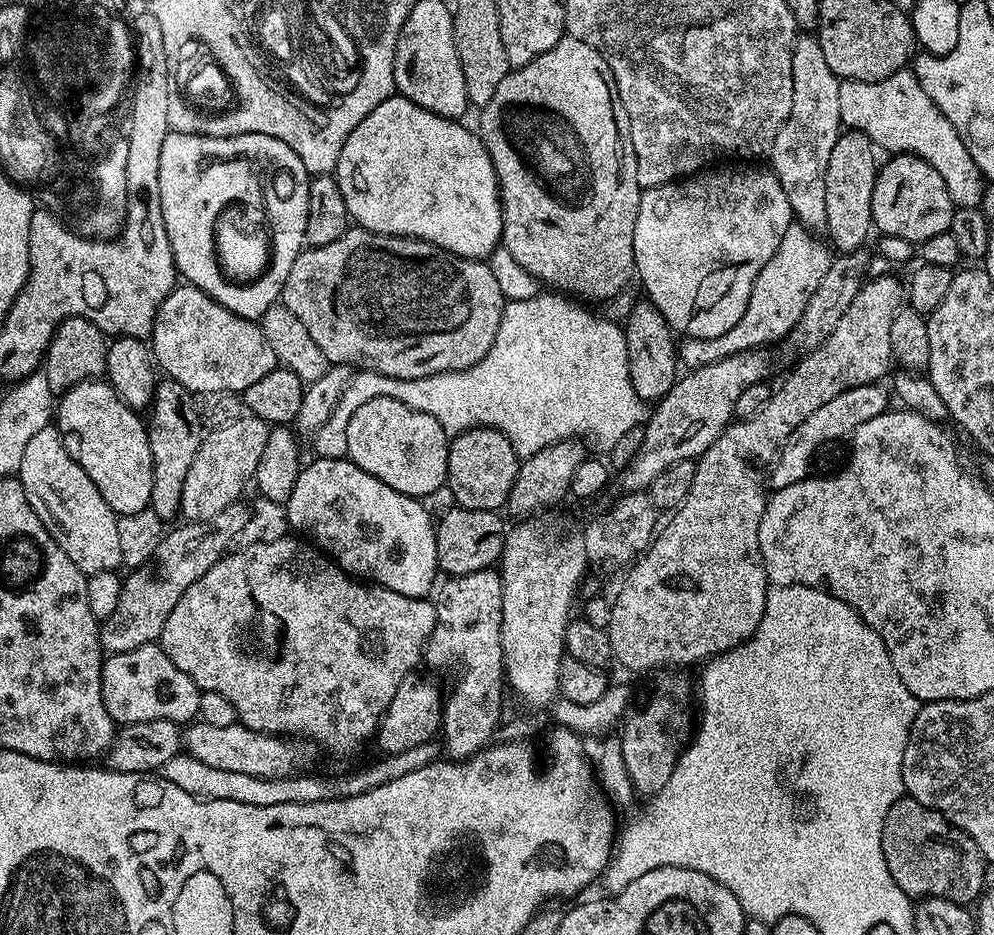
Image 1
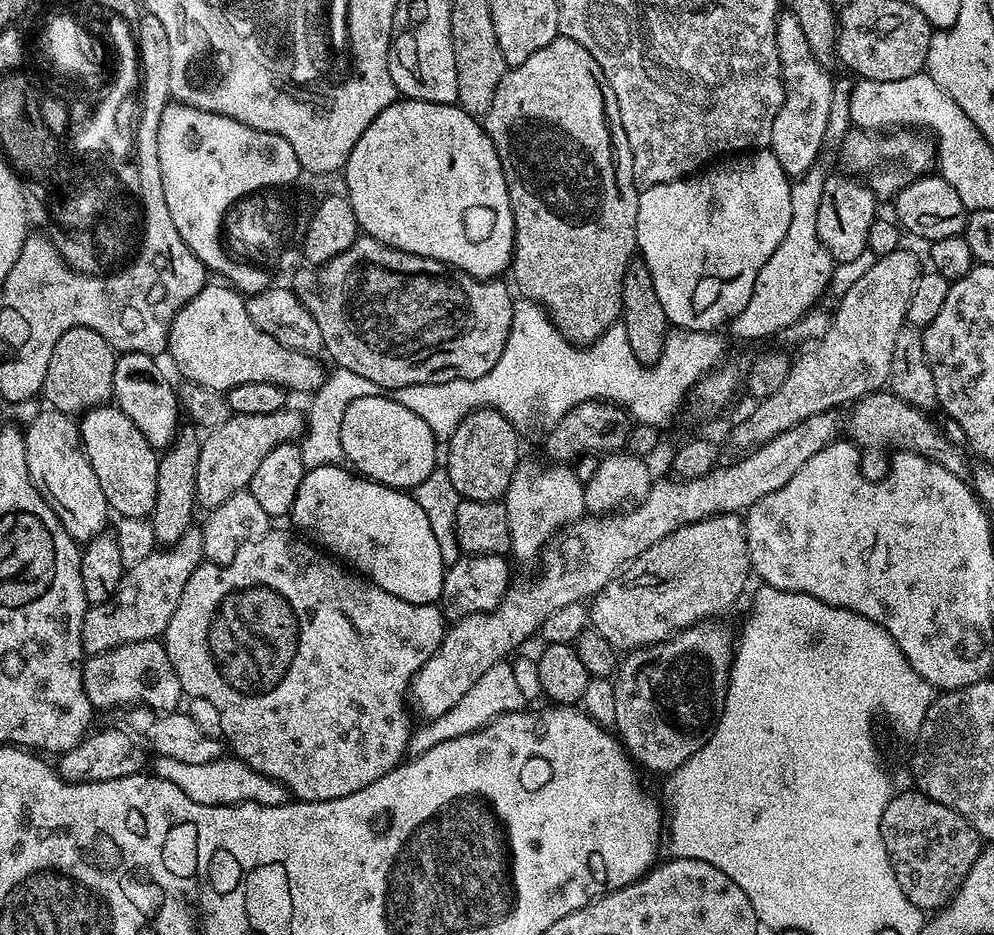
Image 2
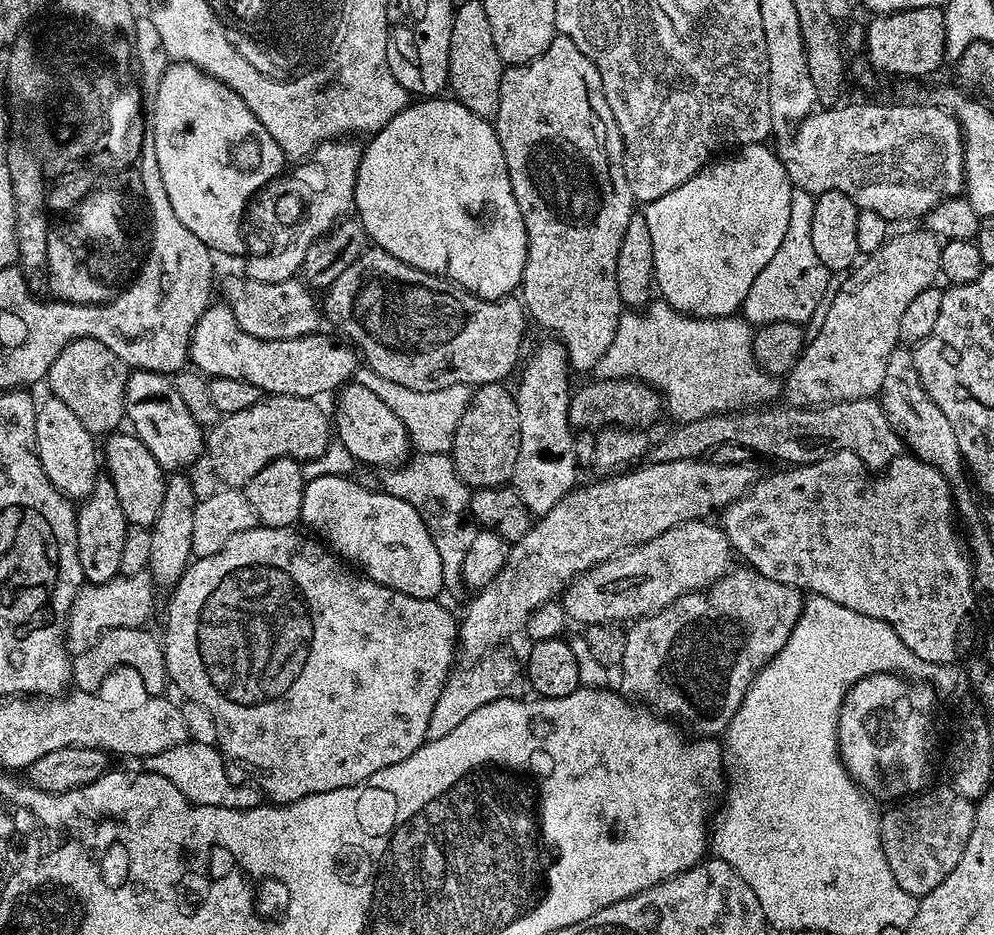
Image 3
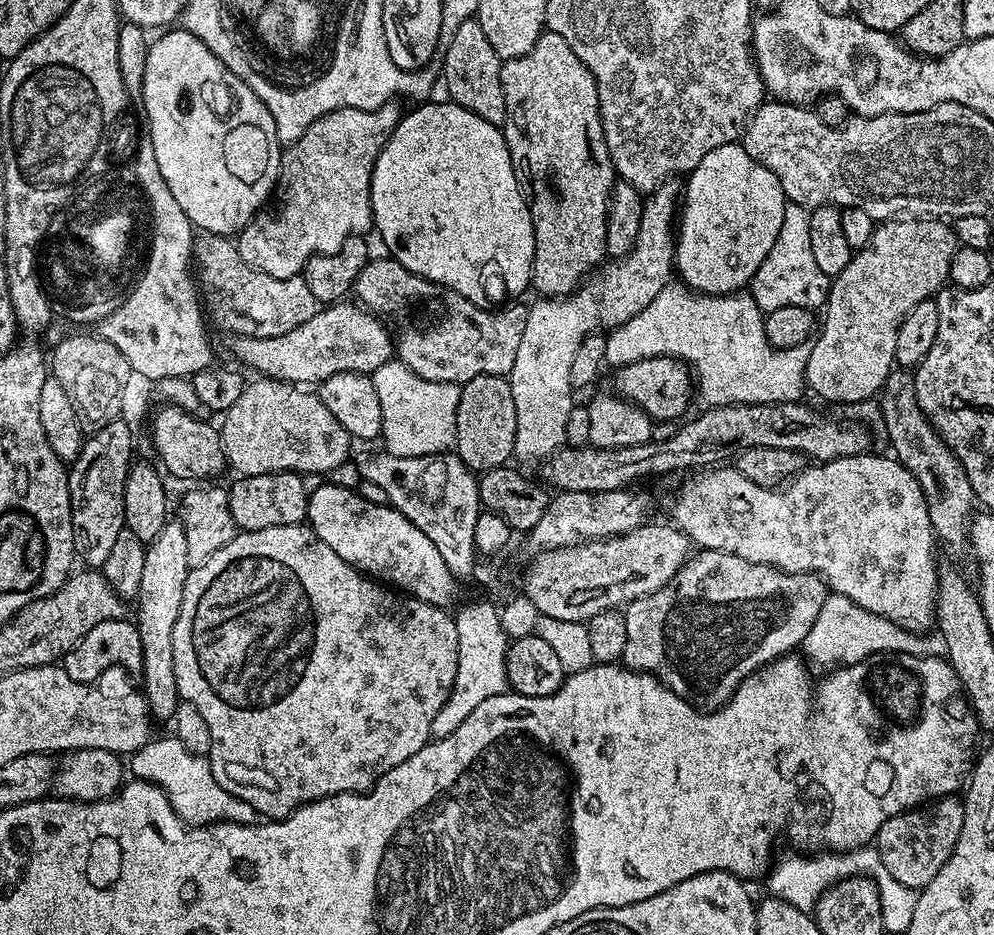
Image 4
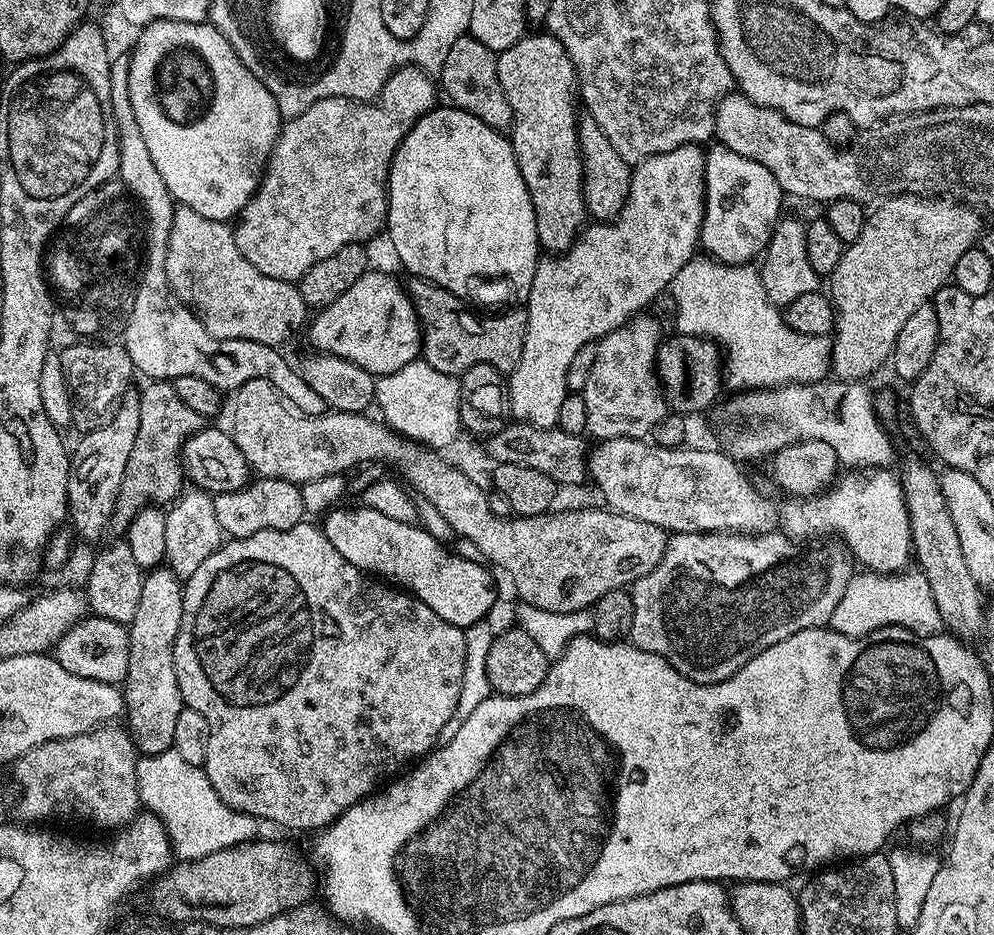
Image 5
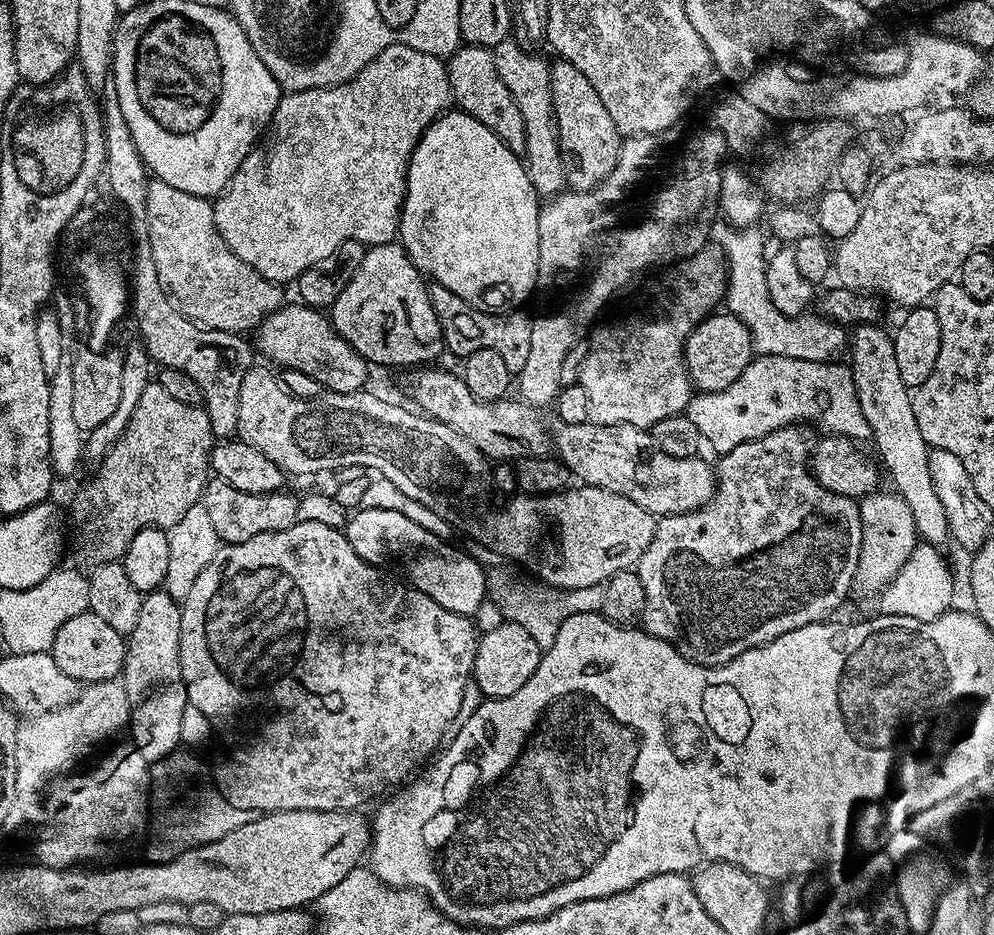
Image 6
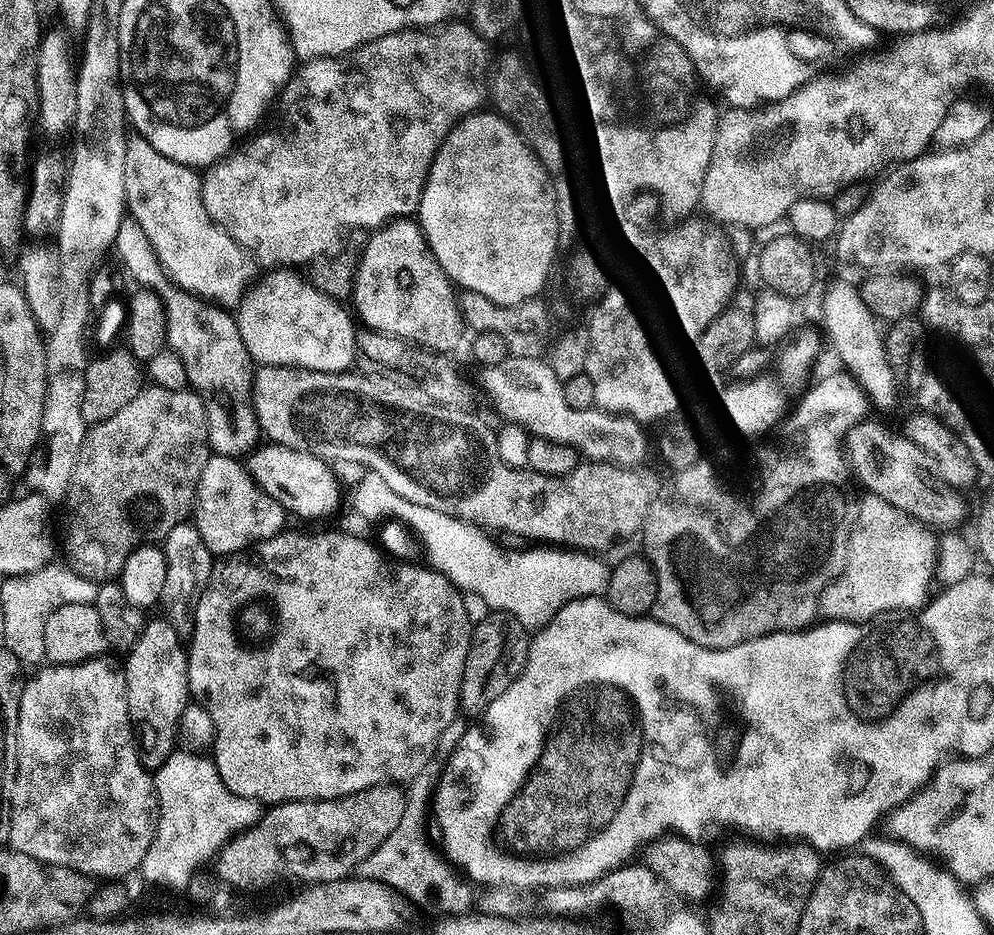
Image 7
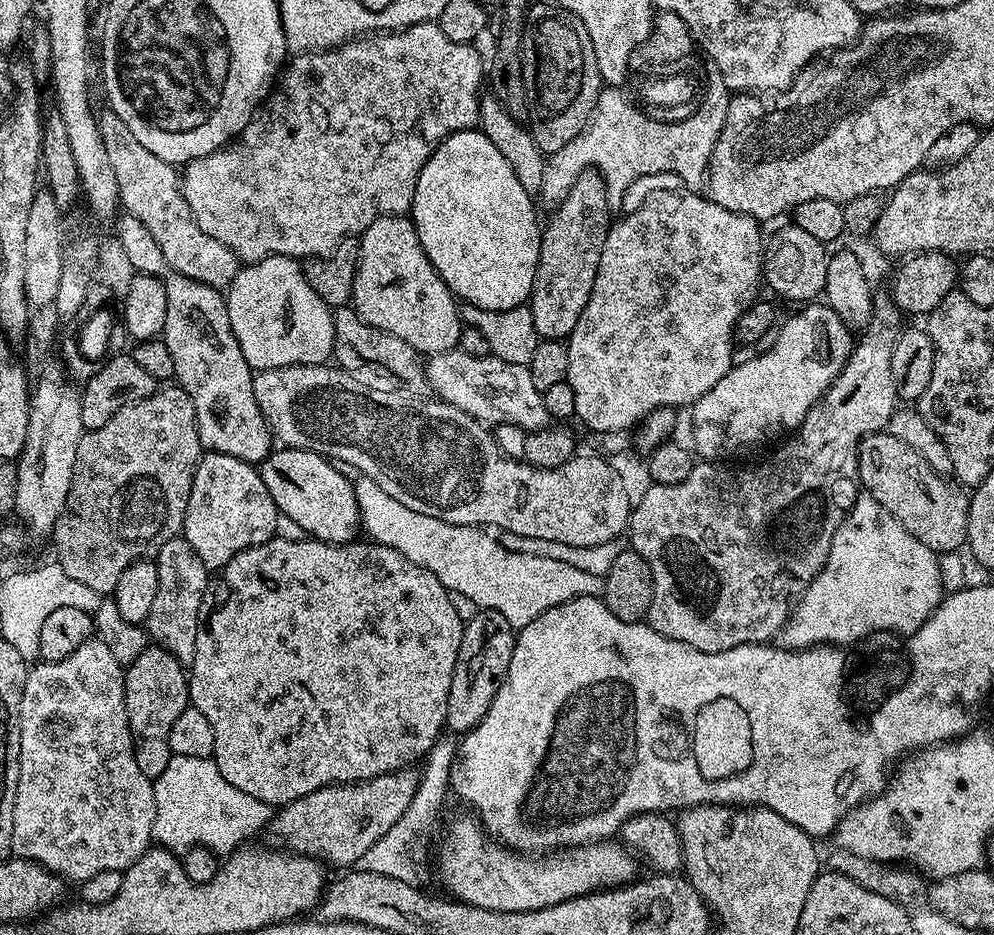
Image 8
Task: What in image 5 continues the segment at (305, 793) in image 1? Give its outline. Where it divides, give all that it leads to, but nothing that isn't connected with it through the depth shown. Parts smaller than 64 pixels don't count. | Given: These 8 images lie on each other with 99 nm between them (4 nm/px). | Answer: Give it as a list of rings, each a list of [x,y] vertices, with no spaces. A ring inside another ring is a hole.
[[[175,750],[157,756],[140,756],[136,777],[141,805],[162,822],[177,861],[197,860],[234,844],[257,839],[261,821],[222,802],[203,768],[182,762],[182,754]]]

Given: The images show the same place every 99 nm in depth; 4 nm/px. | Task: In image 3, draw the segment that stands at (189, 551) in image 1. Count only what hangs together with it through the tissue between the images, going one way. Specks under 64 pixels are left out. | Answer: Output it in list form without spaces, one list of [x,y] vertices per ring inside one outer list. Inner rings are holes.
[[[147,571],[139,572],[133,576],[118,575],[110,582],[101,584],[85,583],[70,606],[68,619],[64,621],[64,643],[67,644],[69,653],[72,656],[77,656],[90,650],[90,646],[94,646],[94,642],[98,642],[98,638],[102,638],[102,634],[106,634],[110,630],[145,627],[149,623],[147,620],[151,618],[152,611],[156,608],[156,595],[158,595],[158,589],[152,583],[151,575]]]

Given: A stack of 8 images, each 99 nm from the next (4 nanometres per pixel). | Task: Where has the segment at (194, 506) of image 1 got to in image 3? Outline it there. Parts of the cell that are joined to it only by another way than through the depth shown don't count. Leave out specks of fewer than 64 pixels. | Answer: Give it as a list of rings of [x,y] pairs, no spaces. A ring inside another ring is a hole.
[[[268,394],[258,402],[254,402],[254,406],[249,406],[246,410],[238,410],[238,414],[221,416],[219,422],[206,432],[206,456],[212,459],[212,464],[220,475],[219,483],[230,488],[243,489],[244,485],[250,482],[250,478],[254,478],[254,474],[262,470],[262,466],[283,456],[301,462],[317,460],[328,449],[334,432],[330,427],[329,413],[327,416],[316,404],[319,403],[315,399],[307,400],[301,396]]]

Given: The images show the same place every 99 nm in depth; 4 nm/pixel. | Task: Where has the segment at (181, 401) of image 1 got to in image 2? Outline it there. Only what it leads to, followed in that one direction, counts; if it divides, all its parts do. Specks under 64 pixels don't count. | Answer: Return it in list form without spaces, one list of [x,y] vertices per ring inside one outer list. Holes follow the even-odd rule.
[[[181,427],[177,431],[175,440],[163,449],[158,459],[158,490],[154,498],[154,510],[150,517],[157,545],[177,544],[188,533],[188,529],[193,527],[192,515],[198,512],[196,479],[198,478],[201,443],[201,433],[195,427]]]

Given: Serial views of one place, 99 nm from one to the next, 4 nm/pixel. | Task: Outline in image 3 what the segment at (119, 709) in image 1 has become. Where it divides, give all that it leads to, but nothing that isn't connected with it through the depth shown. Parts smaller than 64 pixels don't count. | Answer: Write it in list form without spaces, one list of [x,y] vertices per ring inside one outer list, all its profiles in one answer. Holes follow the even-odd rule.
[[[147,627],[142,628],[119,628],[110,630],[90,646],[82,654],[72,656],[72,684],[82,692],[100,692],[104,686],[104,679],[116,668],[133,668],[138,670],[146,690],[155,696],[165,695],[169,687],[168,667],[164,661],[164,646]]]

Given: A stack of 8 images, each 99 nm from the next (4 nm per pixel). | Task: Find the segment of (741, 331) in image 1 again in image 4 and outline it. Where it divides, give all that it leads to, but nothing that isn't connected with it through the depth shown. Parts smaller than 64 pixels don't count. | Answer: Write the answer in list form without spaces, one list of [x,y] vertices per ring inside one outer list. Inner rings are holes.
[[[785,203],[782,230],[778,230],[778,239],[774,246],[770,246],[770,254],[762,258],[762,266],[758,266],[754,274],[750,295],[765,314],[779,310],[781,306],[802,306],[820,310],[827,305],[829,287],[830,277],[822,274],[810,247],[809,209],[801,204]]]

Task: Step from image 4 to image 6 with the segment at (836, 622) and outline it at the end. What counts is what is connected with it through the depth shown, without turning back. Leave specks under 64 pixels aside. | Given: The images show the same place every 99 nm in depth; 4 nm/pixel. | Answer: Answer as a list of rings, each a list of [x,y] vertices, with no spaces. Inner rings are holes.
[[[917,543],[910,558],[903,563],[891,583],[879,595],[879,611],[883,615],[918,618],[932,621],[951,609],[954,598],[954,578],[941,552],[935,545]]]

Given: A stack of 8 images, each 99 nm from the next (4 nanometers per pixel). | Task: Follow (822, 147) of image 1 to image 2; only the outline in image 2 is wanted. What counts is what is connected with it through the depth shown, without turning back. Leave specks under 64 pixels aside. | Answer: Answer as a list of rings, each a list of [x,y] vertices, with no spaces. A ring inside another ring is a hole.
[[[787,10],[781,11],[776,20],[776,41],[778,42],[778,62],[780,63],[780,77],[784,83],[784,101],[778,110],[778,118],[774,118],[772,127],[772,143],[770,150],[782,162],[782,170],[789,178],[799,178],[808,173],[817,163],[820,147],[824,144],[824,135],[828,132],[828,123],[832,120],[832,80],[828,77],[829,69],[814,58],[810,45],[806,42],[802,25],[798,18]]]

